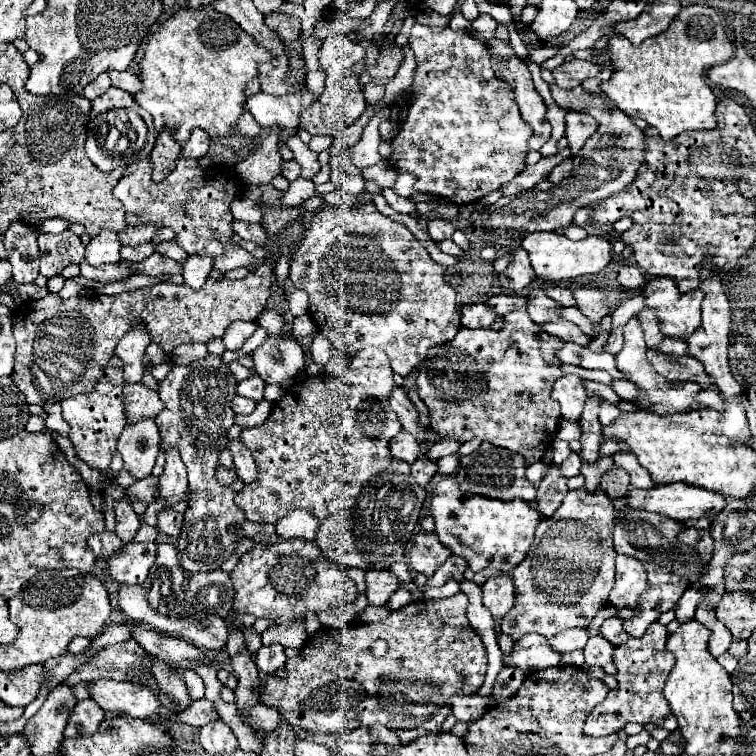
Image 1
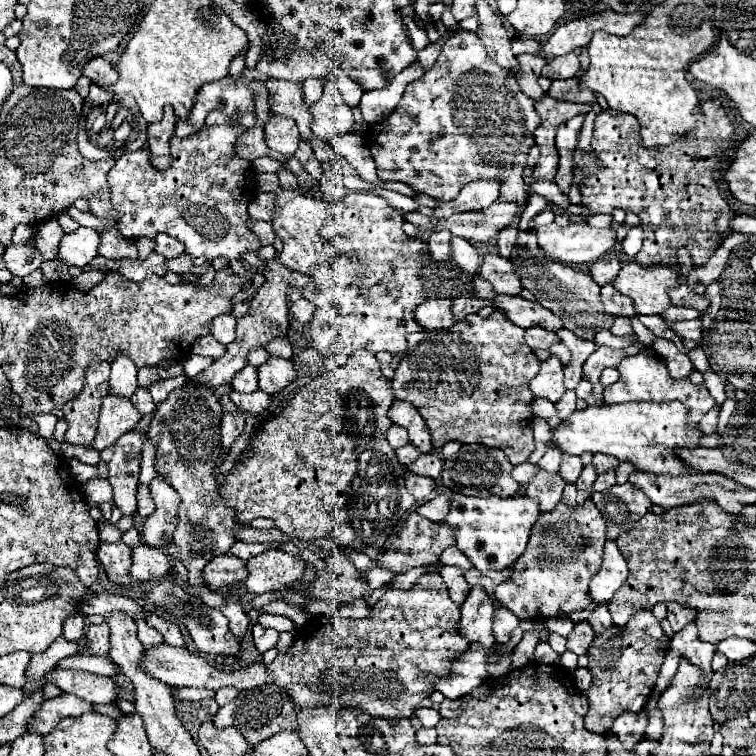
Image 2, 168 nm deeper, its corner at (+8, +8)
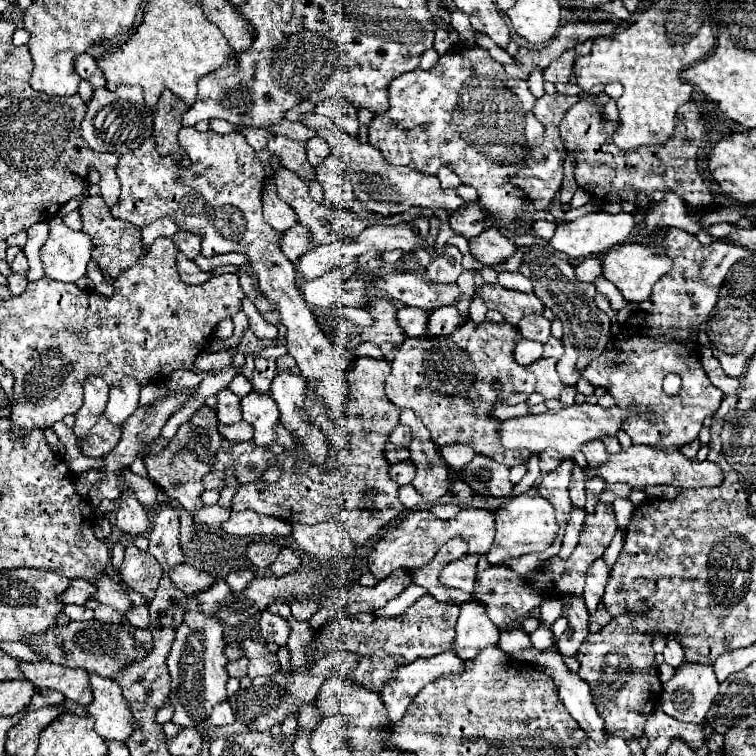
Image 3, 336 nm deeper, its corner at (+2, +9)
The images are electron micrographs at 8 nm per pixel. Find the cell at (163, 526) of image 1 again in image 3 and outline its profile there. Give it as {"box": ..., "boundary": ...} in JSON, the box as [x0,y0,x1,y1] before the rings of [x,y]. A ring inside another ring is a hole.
{"box":[122,469,158,509],"boundary":[[[124,469],[122,471],[126,475],[126,483],[128,487],[136,493],[138,501],[148,507],[148,509],[154,509],[158,505],[156,501],[156,493],[158,493],[158,487],[148,479],[148,477],[142,477],[142,475],[134,475],[130,469]]]}

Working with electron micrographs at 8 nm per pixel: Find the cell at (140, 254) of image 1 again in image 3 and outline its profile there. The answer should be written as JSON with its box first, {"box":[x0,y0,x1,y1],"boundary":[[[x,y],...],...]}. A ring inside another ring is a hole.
{"box":[80,195,142,277],"boundary":[[[100,195],[96,197],[86,197],[84,205],[80,207],[80,215],[82,215],[82,231],[88,233],[92,237],[92,259],[98,263],[100,269],[106,269],[110,273],[110,277],[116,277],[120,271],[136,265],[140,251],[142,251],[142,231],[138,227],[132,227],[130,223],[124,223],[122,219],[112,217],[110,209],[104,207],[104,201],[100,199]]]}

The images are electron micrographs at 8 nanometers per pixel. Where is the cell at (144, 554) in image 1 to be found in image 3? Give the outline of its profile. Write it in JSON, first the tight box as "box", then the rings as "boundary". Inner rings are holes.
{"box":[168,563,216,595],"boundary":[[[182,563],[182,565],[172,567],[172,571],[168,571],[168,577],[186,595],[204,591],[204,589],[208,589],[216,581],[216,575],[210,575],[206,571],[200,571],[196,567],[188,565],[188,563]]]}

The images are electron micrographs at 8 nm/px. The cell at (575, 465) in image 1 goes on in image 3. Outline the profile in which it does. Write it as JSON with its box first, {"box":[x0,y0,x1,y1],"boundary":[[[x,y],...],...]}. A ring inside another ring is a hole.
{"box":[540,451,562,473],"boundary":[[[544,451],[544,453],[540,453],[540,469],[544,473],[554,471],[560,463],[562,463],[562,457],[560,457],[558,451]]]}

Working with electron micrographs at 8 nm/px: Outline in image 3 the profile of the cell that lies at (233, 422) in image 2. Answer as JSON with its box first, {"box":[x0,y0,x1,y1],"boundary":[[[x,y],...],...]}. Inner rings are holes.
{"box":[216,389,242,425],"boundary":[[[222,389],[218,395],[218,405],[216,405],[216,413],[218,413],[218,421],[222,425],[234,425],[238,421],[242,421],[242,409],[240,409],[240,397],[236,397],[232,391]]]}

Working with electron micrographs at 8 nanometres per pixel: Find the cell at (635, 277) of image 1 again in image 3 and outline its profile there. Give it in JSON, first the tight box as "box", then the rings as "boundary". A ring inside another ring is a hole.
{"box":[576,257,602,281],"boundary":[[[588,257],[586,261],[580,261],[576,265],[576,275],[584,281],[596,281],[602,275],[602,259],[600,257]]]}

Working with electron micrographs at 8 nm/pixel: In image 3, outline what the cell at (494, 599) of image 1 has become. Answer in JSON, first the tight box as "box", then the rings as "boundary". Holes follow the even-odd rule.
{"box":[456,601,500,661],"boundary":[[[466,601],[460,605],[460,617],[456,623],[456,649],[464,661],[474,659],[484,647],[498,645],[500,629],[490,621],[486,605],[482,601]]]}

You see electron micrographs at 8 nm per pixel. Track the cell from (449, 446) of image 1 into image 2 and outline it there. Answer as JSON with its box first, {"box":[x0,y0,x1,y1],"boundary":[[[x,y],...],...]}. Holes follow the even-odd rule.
{"box":[396,444,420,464],"boundary":[[[406,444],[406,446],[402,446],[402,448],[396,450],[396,458],[398,458],[400,464],[410,464],[410,462],[414,462],[418,456],[420,456],[420,454],[418,454],[418,450],[416,450],[412,444]]]}

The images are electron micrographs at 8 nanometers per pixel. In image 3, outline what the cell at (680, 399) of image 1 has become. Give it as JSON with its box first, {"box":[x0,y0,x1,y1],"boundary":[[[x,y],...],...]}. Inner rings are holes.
{"box":[584,229,754,451],"boundary":[[[668,229],[664,247],[674,265],[672,271],[664,275],[664,279],[660,279],[652,291],[650,301],[654,307],[644,315],[632,315],[624,323],[624,327],[644,329],[644,333],[622,331],[622,335],[614,339],[614,345],[620,347],[620,359],[614,365],[594,359],[584,369],[584,377],[596,387],[606,387],[620,407],[632,407],[632,403],[636,403],[636,407],[648,407],[656,413],[654,423],[648,419],[648,415],[640,415],[640,419],[628,419],[624,431],[630,435],[634,445],[644,443],[660,447],[662,451],[676,451],[672,447],[682,447],[698,437],[702,421],[718,411],[724,397],[724,393],[712,385],[706,371],[698,363],[698,355],[694,353],[696,335],[690,335],[688,331],[696,331],[698,325],[708,319],[716,305],[714,299],[718,299],[726,271],[738,259],[752,257],[754,253],[728,241],[714,241],[710,247],[704,247],[696,235],[686,233],[684,229]],[[668,373],[678,373],[684,381],[684,387],[676,395],[666,395],[662,391],[662,379]]]}

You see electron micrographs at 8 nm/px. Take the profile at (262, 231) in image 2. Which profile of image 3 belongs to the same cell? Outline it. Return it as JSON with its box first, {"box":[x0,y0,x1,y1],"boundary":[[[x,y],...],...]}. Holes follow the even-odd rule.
{"box":[280,225,312,263],"boundary":[[[298,225],[286,229],[280,237],[280,249],[284,255],[288,255],[288,259],[292,259],[292,263],[296,263],[300,255],[312,249],[312,243],[308,243],[308,229],[298,227]]]}

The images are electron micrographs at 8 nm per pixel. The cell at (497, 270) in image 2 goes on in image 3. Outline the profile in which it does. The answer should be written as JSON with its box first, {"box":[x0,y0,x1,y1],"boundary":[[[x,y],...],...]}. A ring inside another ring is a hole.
{"box":[470,227,516,267],"boundary":[[[490,227],[482,231],[476,239],[470,239],[470,253],[486,267],[496,267],[502,263],[502,259],[510,259],[516,253],[516,247],[496,231],[496,227]]]}

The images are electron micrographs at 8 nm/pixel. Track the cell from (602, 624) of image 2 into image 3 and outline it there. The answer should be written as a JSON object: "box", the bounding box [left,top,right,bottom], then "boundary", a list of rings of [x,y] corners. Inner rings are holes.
{"box":[590,603,610,633],"boundary":[[[600,603],[600,607],[598,607],[598,611],[594,613],[594,615],[590,615],[590,633],[596,633],[596,631],[600,631],[602,627],[606,627],[608,623],[610,623],[610,615],[608,615],[608,609]]]}

